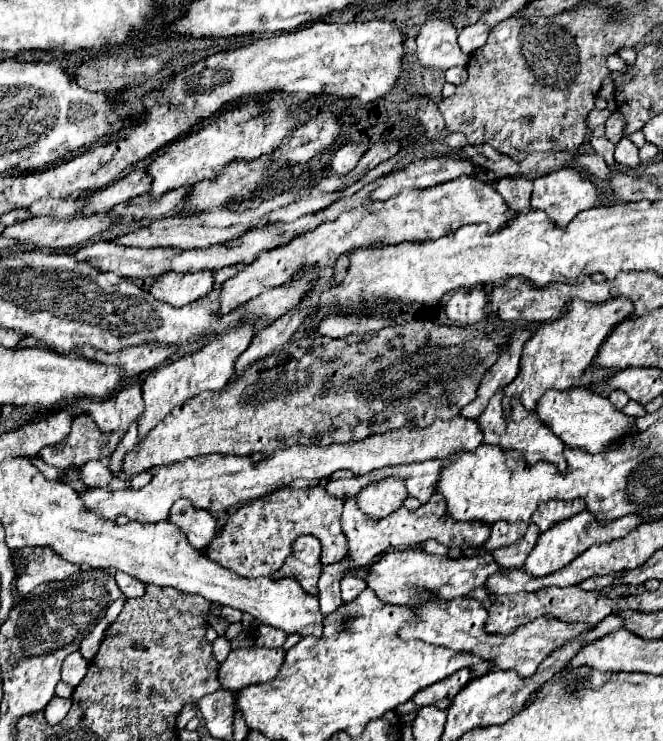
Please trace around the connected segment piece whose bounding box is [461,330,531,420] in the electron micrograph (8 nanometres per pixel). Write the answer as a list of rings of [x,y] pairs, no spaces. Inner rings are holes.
[[[517,330],[517,332],[511,334],[511,340],[507,342],[509,352],[501,354],[499,360],[497,360],[497,364],[493,364],[493,368],[483,376],[483,380],[479,384],[477,398],[471,404],[467,404],[467,408],[461,412],[463,418],[475,420],[475,416],[481,416],[481,412],[485,410],[489,398],[495,396],[497,392],[503,392],[505,386],[509,382],[513,382],[513,378],[519,372],[519,358],[521,358],[523,344],[527,342],[529,336],[531,334],[523,332],[523,330]]]

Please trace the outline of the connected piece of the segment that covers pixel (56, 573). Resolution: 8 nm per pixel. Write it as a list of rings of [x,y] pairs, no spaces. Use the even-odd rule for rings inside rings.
[[[21,548],[17,550],[17,556],[23,556],[25,560],[25,568],[17,574],[17,590],[23,596],[39,584],[61,582],[67,580],[67,576],[81,572],[81,566],[61,560],[57,552],[51,552],[51,548]]]

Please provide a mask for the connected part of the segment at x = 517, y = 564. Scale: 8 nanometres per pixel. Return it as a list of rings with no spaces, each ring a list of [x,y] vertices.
[[[529,524],[527,532],[521,540],[517,540],[513,546],[499,548],[493,552],[497,564],[501,564],[505,568],[523,568],[529,552],[533,550],[533,546],[537,542],[537,536],[539,536],[539,528],[535,524]]]

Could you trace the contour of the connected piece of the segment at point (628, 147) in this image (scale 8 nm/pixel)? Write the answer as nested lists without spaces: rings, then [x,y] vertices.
[[[621,138],[615,146],[615,160],[619,164],[625,164],[625,166],[637,166],[639,164],[639,156],[637,156],[637,146],[627,140],[627,138]]]

